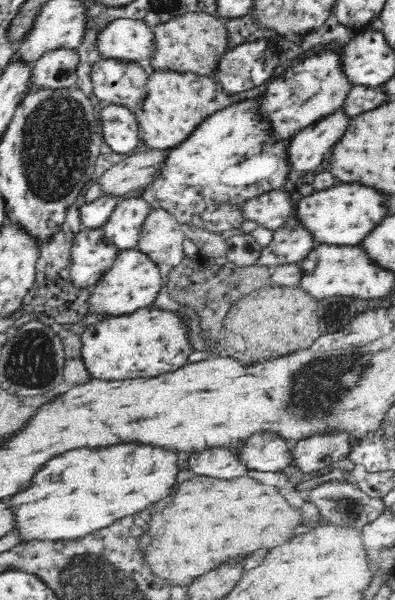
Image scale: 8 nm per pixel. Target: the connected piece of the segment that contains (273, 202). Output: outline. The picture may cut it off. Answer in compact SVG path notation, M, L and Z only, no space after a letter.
M271 190L249 199L243 207L243 214L258 225L275 231L295 216L298 197L296 191Z

